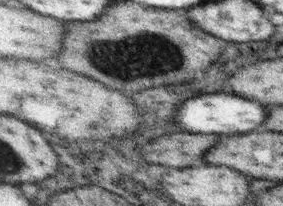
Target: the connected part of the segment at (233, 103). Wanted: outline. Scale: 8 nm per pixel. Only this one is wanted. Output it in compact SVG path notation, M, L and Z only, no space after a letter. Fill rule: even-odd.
M203 94L185 101L175 116L179 120L180 131L193 134L231 134L231 132L251 132L259 124L263 124L267 110L253 100L233 96L233 94Z

